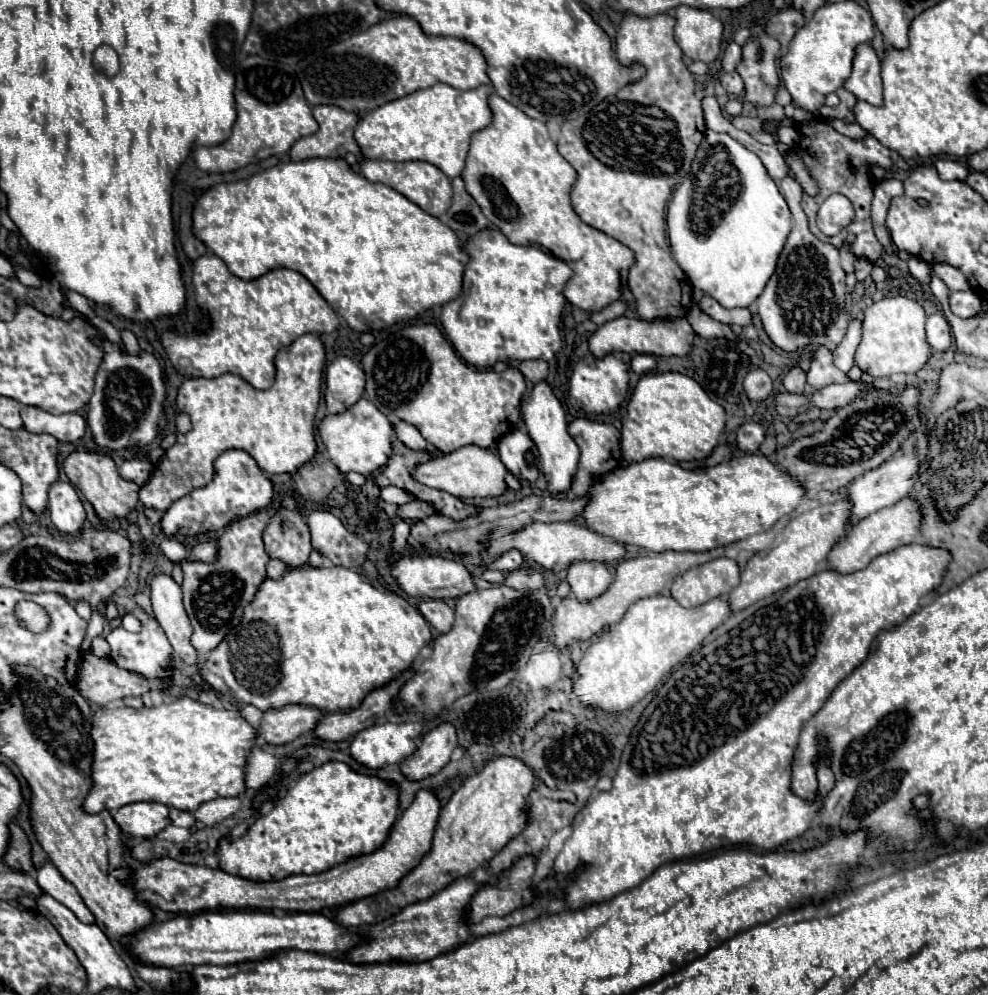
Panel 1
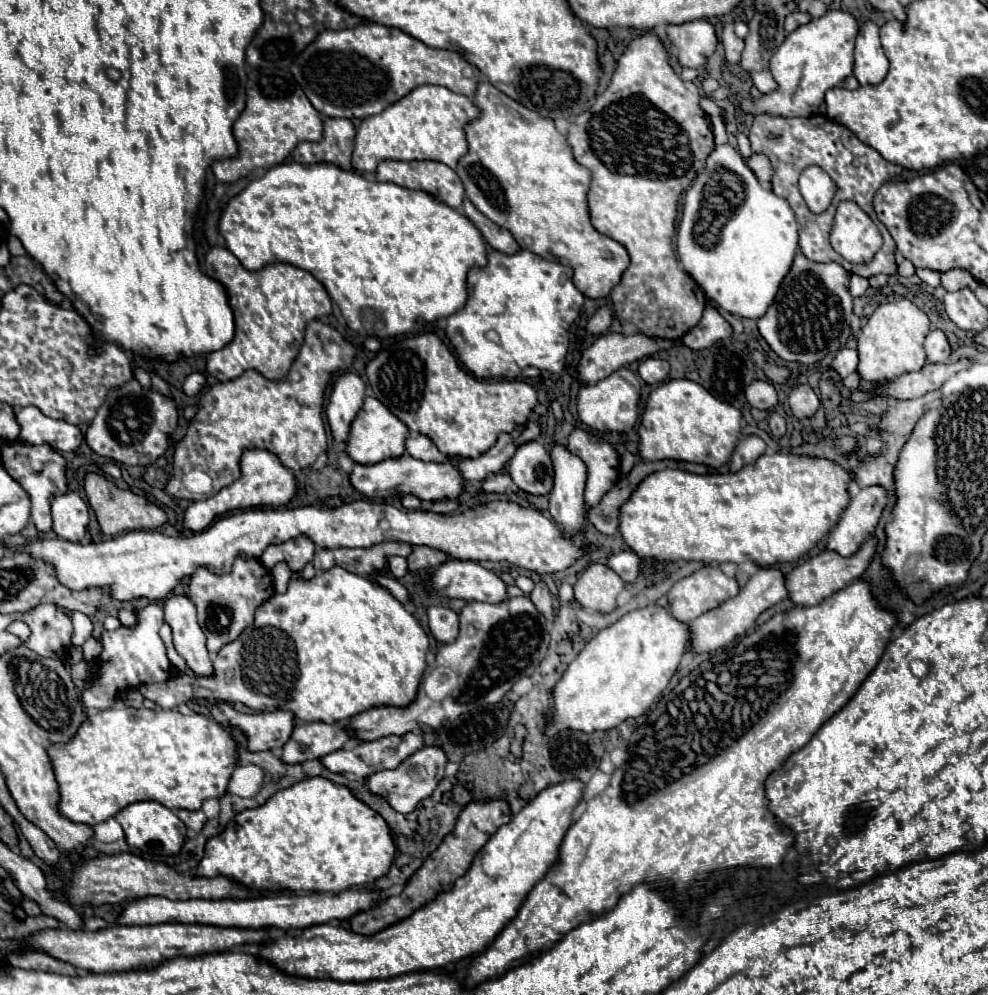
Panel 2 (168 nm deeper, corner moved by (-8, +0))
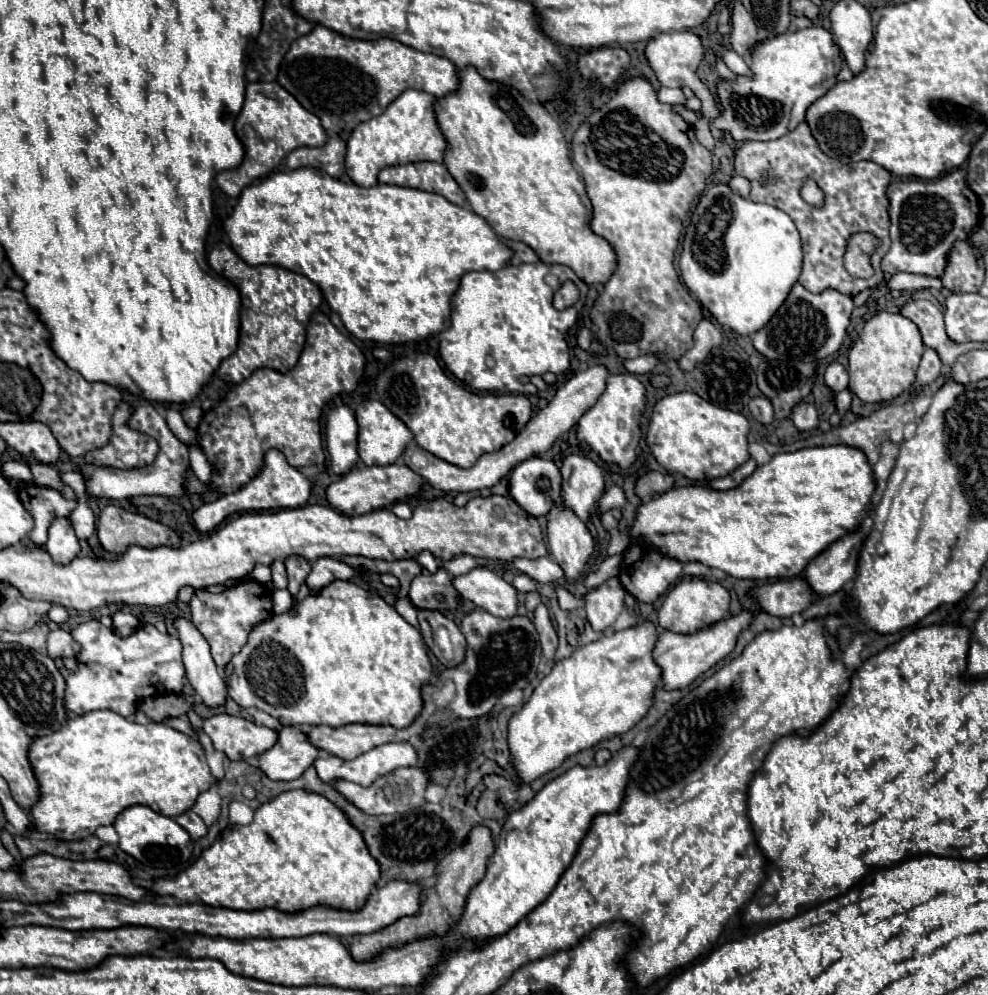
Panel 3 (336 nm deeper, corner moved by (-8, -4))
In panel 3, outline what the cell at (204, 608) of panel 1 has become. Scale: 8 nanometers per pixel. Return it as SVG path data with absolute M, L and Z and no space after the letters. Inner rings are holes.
M237 583L221 593L211 593L207 589L195 589L191 597L191 621L203 633L211 645L211 655L217 667L225 667L235 653L247 643L249 631L273 615L273 591L267 591L261 583Z

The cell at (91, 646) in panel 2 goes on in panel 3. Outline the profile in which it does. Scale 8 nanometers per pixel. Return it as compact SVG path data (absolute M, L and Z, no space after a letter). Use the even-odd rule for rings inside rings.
M55 629L47 637L47 653L51 659L65 659L65 657L77 657L77 641L73 641L73 635L65 629Z

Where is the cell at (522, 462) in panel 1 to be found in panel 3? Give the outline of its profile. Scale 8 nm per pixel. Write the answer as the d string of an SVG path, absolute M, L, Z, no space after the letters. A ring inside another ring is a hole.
M529 457L515 465L515 469L509 475L509 495L533 517L547 515L551 505L559 501L561 497L561 473L559 467L551 459L543 457Z

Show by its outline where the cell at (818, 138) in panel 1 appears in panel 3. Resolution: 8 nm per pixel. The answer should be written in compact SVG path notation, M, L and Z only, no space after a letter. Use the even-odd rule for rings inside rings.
M803 121L785 137L773 141L745 141L735 151L735 171L751 181L749 197L753 201L783 209L799 229L803 245L803 269L799 283L805 289L817 293L831 287L849 297L855 297L863 289L883 283L881 259L891 247L889 211L885 197L891 173L885 167L873 161L857 161L853 165L841 165L841 161L833 161L829 155L817 149L817 141L813 141L813 133ZM805 177L813 177L825 191L823 209L815 209L801 199L799 187ZM853 231L873 231L881 239L881 247L873 255L875 275L871 279L855 279L843 267L845 243Z

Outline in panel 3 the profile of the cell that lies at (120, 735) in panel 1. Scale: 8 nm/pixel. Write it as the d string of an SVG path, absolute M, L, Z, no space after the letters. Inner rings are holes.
M91 711L91 713L85 713L81 717L75 717L75 719L69 719L59 731L55 731L53 735L47 735L47 737L39 737L33 741L31 749L29 749L29 761L33 765L33 771L35 771L35 777L39 781L39 787L41 787L41 799L39 803L33 805L31 809L31 815L33 815L33 827L37 831L47 831L47 833L55 833L59 837L63 837L65 841L77 841L77 839L85 839L89 835L95 833L97 827L101 825L111 825L115 821L115 817L131 807L131 805L147 805L151 807L153 811L161 813L161 815L167 815L167 817L177 817L181 813L185 813L187 809L191 809L197 801L197 797L207 791L209 787L213 787L217 783L217 779L211 775L211 769L207 765L207 759L205 759L205 749L203 745L199 743L199 739L191 737L191 735L185 735L173 727L169 727L167 723L147 723L147 725L139 725L135 721L129 721L125 717L121 717L119 713L113 713L113 711Z

